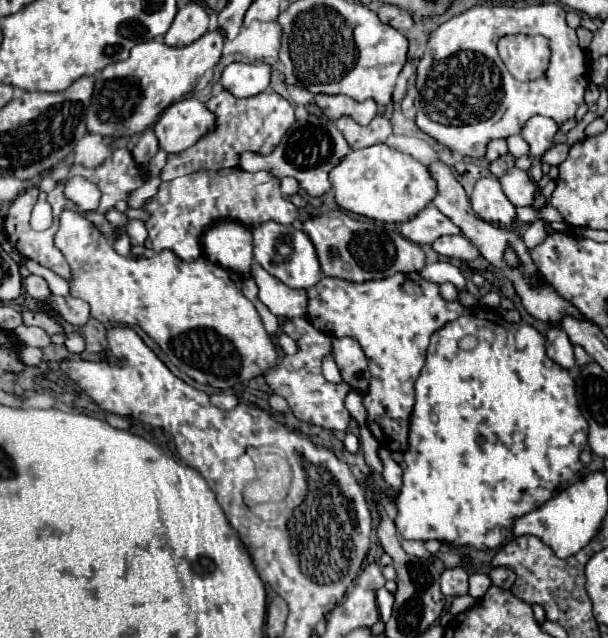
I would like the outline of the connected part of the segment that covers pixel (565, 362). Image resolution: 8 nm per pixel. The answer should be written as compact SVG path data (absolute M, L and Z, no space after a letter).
M550 329L546 333L546 355L562 369L572 369L576 365L572 355L572 343L564 329Z

